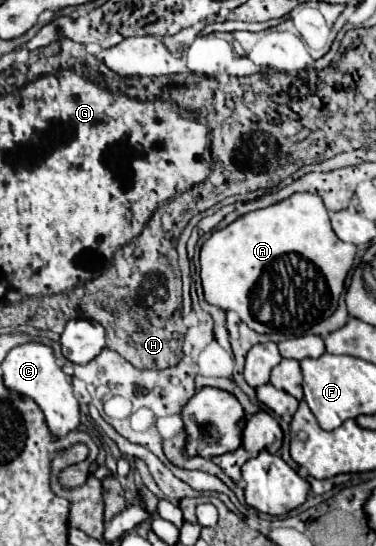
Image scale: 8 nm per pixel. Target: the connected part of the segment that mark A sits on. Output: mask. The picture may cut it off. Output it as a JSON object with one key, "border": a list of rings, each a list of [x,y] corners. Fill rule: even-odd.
{"border":[[[294,193],[280,203],[238,217],[234,223],[214,231],[210,239],[204,241],[200,249],[204,297],[208,303],[224,311],[236,311],[240,319],[258,333],[282,333],[298,337],[336,311],[338,297],[344,289],[344,279],[354,263],[354,255],[356,245],[340,241],[332,231],[322,199],[314,193]]]}

